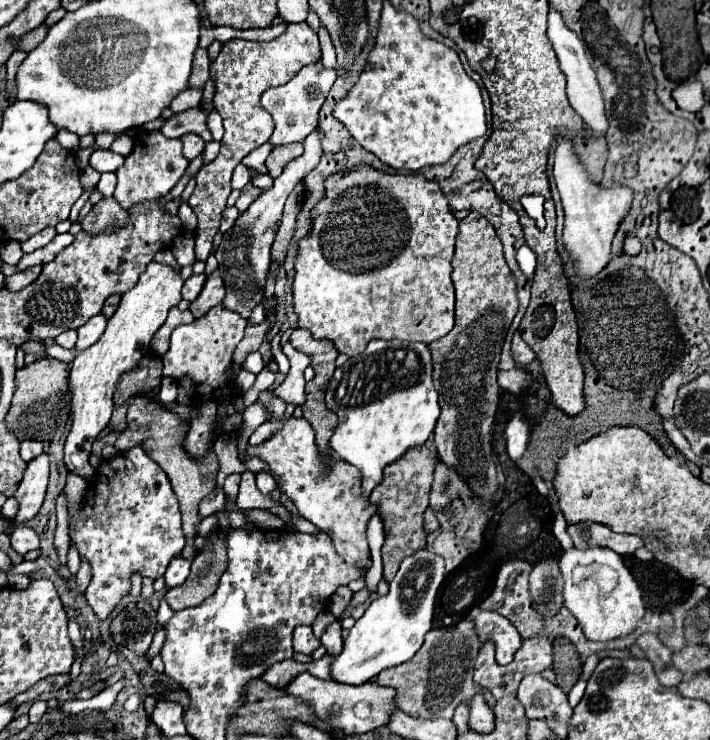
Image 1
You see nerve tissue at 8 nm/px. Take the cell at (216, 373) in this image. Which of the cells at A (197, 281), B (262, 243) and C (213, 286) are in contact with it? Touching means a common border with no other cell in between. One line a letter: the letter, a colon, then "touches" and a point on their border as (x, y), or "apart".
A: apart
B: touches (233, 311)
C: touches (208, 311)

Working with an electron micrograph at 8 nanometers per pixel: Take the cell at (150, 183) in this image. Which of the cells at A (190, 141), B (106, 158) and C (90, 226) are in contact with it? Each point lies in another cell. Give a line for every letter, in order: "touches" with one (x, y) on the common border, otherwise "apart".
A: touches (182, 151)
B: touches (120, 166)
C: touches (118, 203)

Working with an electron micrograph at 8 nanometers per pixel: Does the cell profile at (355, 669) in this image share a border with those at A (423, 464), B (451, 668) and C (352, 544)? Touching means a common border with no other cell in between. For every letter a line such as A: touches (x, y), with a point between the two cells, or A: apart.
A: touches (405, 558)
B: touches (409, 658)
C: apart

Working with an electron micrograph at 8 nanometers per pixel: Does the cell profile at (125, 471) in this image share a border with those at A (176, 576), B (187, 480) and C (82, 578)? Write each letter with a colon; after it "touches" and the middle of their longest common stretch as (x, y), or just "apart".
A: touches (169, 562)
B: touches (168, 480)
C: touches (89, 574)

